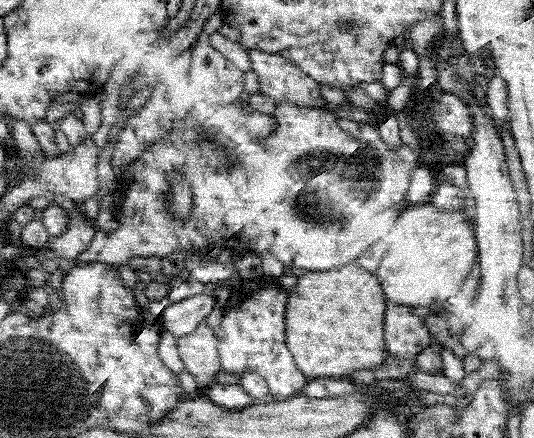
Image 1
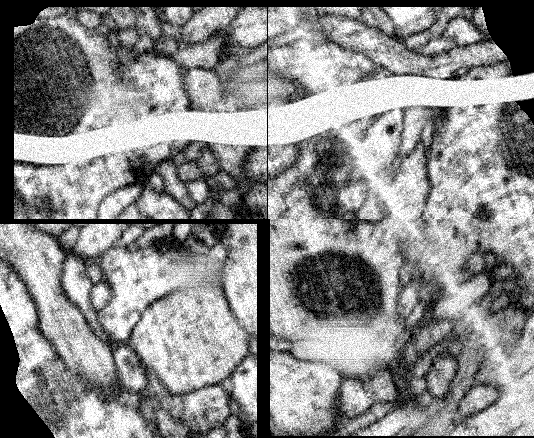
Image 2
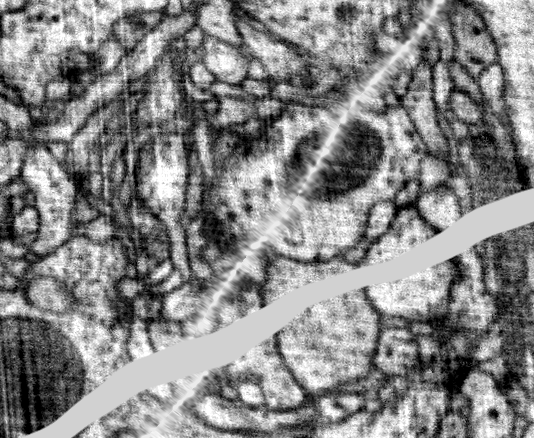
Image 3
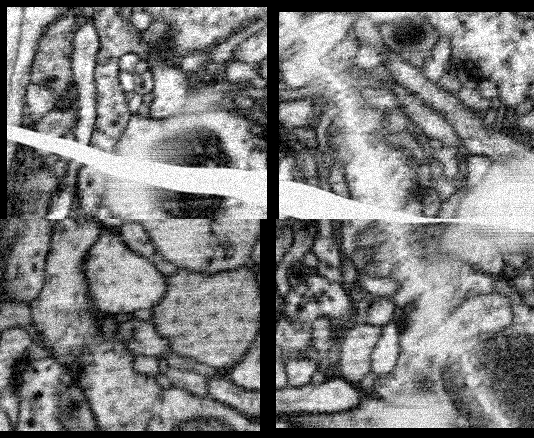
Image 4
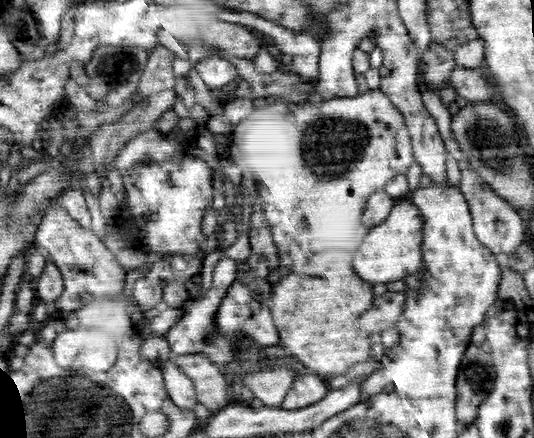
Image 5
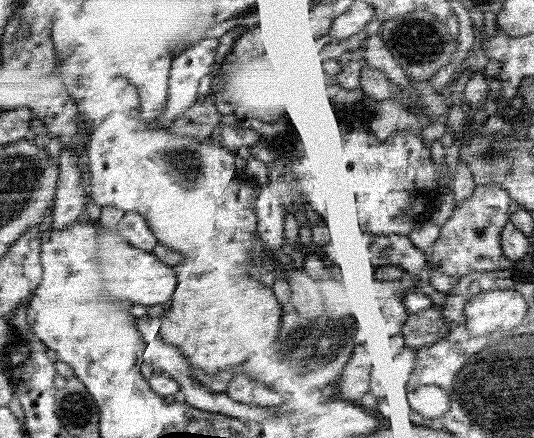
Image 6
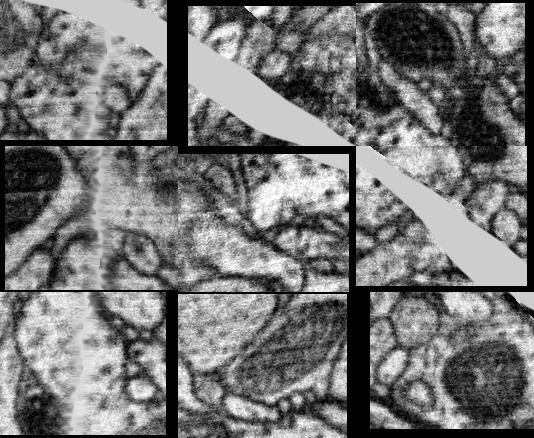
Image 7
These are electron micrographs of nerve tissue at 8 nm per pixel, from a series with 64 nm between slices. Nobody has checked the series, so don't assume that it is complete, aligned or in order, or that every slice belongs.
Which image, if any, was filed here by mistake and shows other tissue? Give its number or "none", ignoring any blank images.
none

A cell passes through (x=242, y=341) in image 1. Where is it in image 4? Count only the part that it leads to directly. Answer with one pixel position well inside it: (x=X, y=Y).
(x=290, y=338)

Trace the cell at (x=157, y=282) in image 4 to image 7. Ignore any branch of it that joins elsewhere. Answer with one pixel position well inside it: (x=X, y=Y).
(x=133, y=297)

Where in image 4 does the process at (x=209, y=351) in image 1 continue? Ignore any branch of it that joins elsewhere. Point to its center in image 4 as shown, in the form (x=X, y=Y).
(x=354, y=357)

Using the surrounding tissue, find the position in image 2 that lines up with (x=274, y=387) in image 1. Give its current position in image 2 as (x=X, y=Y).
(x=105, y=317)

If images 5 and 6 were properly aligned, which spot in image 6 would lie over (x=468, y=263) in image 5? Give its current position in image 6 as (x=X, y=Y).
(x=55, y=300)

